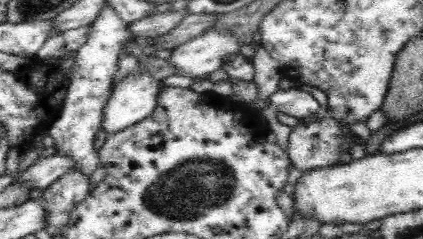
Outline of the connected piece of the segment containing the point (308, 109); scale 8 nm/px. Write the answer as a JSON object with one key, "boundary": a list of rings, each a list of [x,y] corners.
{"boundary":[[[298,86],[289,90],[276,90],[271,95],[271,105],[284,115],[292,115],[298,120],[318,112],[320,104],[310,92],[299,90]]]}

